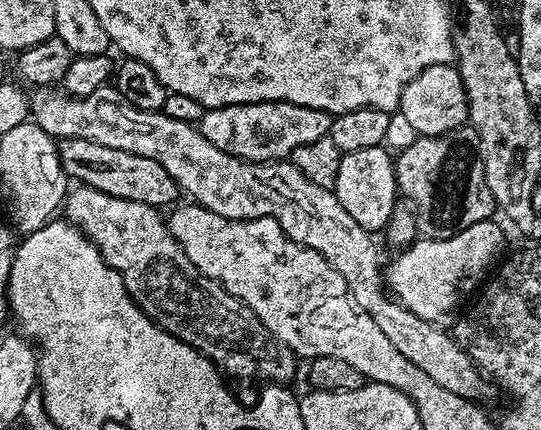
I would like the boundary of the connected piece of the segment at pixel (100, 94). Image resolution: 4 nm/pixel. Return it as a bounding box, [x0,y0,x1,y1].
[29,83,496,403]

